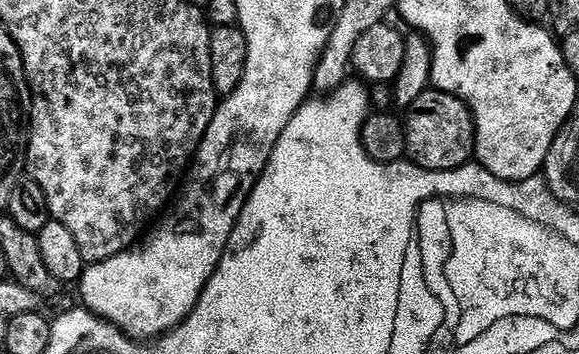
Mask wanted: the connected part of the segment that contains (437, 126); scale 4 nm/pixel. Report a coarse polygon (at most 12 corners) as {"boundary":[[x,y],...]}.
{"boundary":[[427,88],[403,122],[406,157],[426,170],[475,158],[475,117]]}

